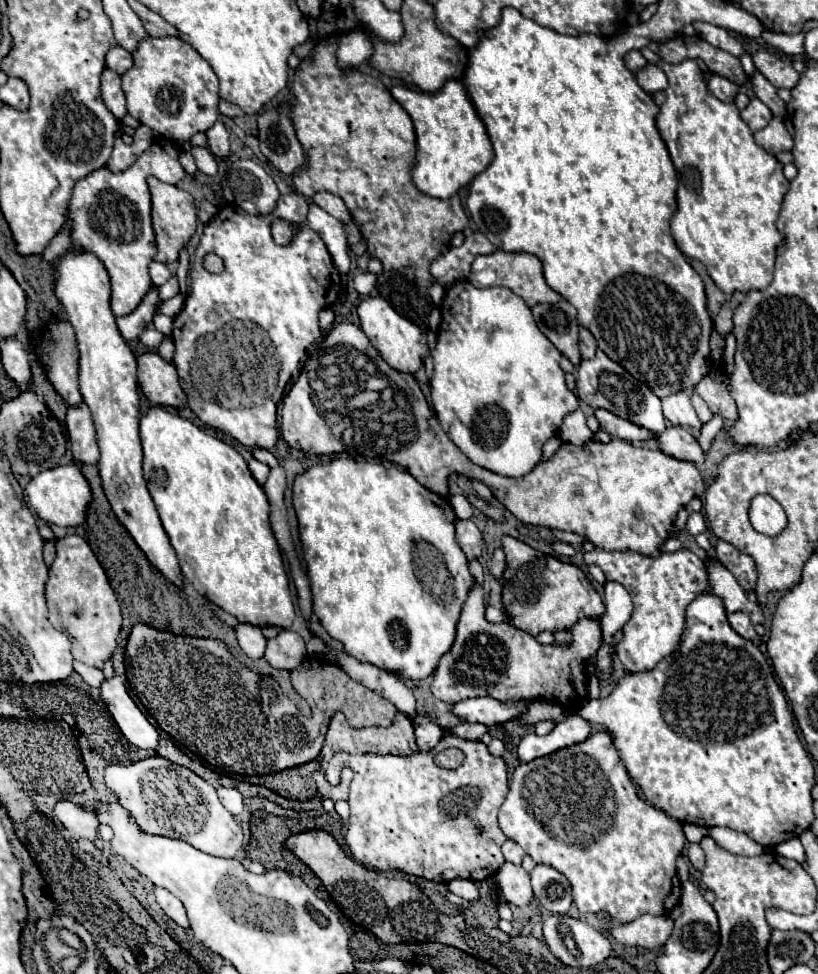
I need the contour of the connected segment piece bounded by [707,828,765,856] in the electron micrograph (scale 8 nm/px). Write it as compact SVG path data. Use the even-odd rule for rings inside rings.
M709 828L707 836L711 836L717 846L721 846L733 854L739 854L739 856L757 856L757 854L765 852L765 848L761 844L753 842L749 836L735 832L731 828Z

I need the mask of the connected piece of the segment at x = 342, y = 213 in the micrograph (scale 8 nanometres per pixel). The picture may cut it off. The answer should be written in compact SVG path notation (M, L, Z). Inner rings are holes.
M321 192L321 194L319 194L317 204L319 204L325 212L329 212L329 214L331 214L331 216L335 216L337 220L341 220L343 224L347 224L347 222L351 220L351 214L349 214L347 206L345 206L345 204L343 204L343 200L341 200L339 196L335 196L335 194Z

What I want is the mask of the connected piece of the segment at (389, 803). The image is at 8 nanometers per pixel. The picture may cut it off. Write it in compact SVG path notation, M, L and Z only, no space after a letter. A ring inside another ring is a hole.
M443 736L435 750L417 752L413 756L353 756L347 752L337 752L331 758L325 772L329 784L339 784L339 774L345 766L349 766L355 772L347 800L351 806L351 818L349 830L345 834L345 844L357 862L371 866L379 872L399 870L433 882L449 882L455 878L479 882L493 876L501 868L501 864L505 864L501 844L507 840L507 836L501 832L497 824L497 812L505 802L509 790L507 766L503 758L491 756L483 742L471 742L457 736ZM447 748L463 750L463 766L455 770L443 770L433 762L435 754ZM477 826L483 828L483 834L477 834Z

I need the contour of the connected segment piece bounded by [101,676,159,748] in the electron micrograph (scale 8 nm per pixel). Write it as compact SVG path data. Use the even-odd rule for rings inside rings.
M119 676L105 680L101 686L101 698L107 704L113 720L121 728L123 736L137 748L157 748L159 732L129 698L127 688Z

